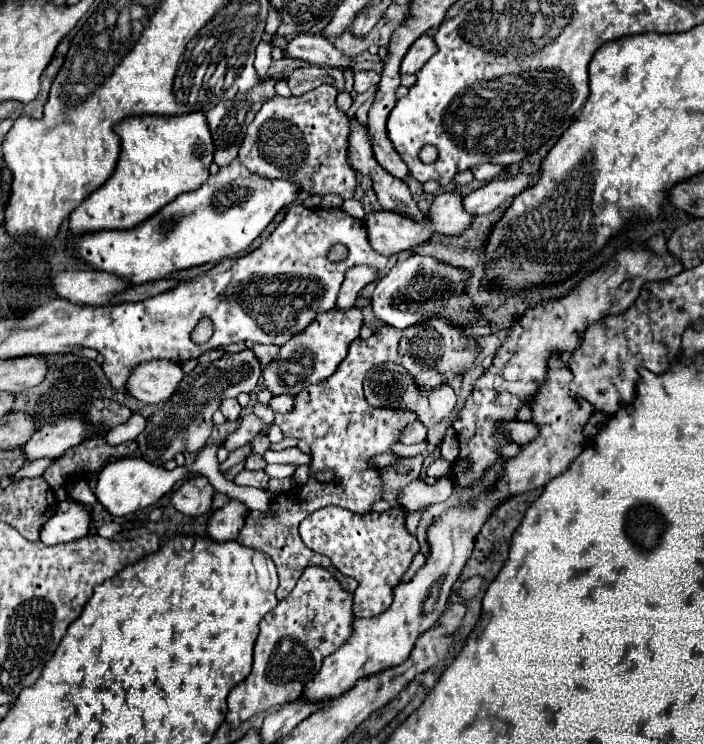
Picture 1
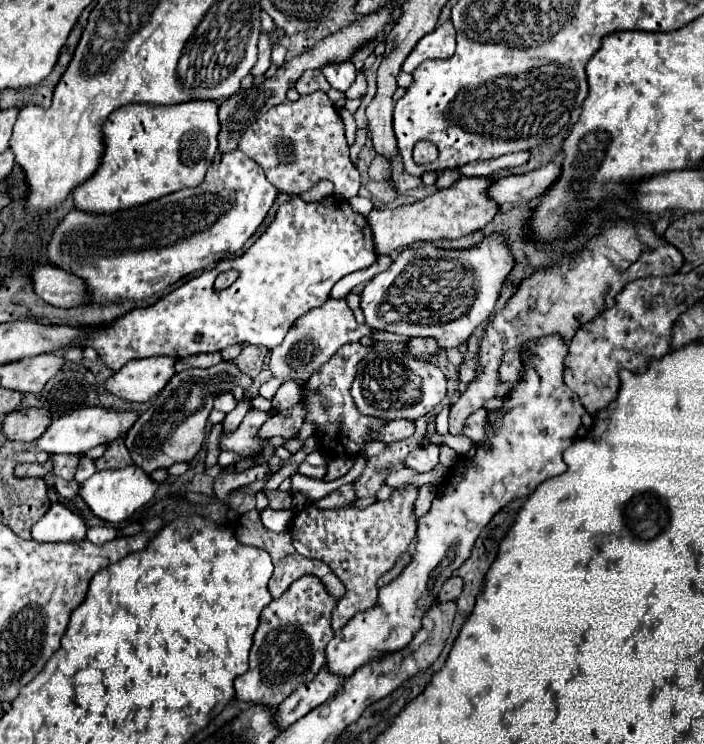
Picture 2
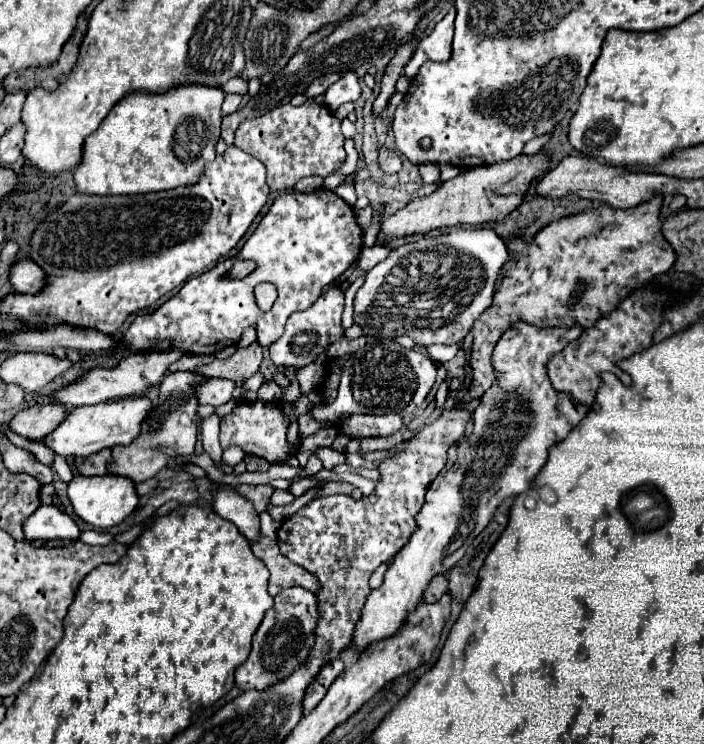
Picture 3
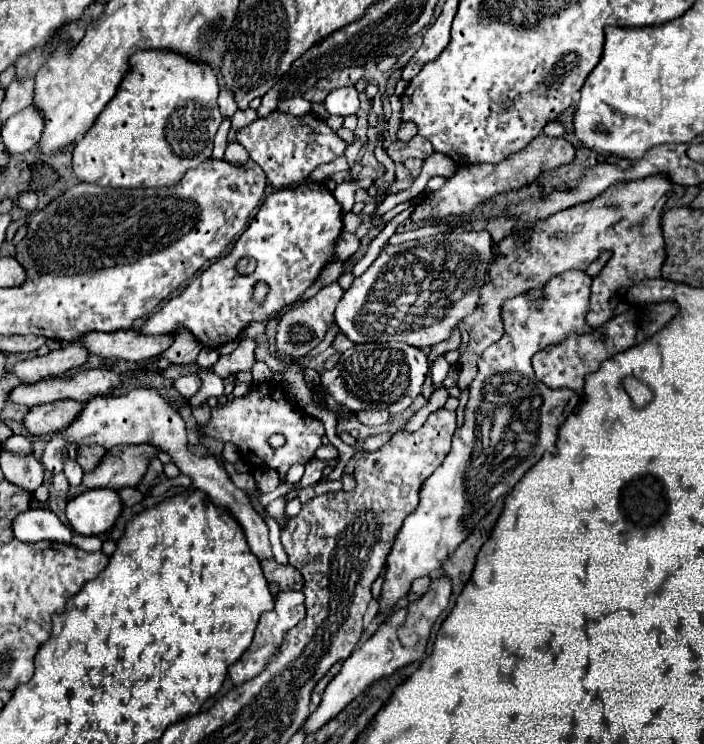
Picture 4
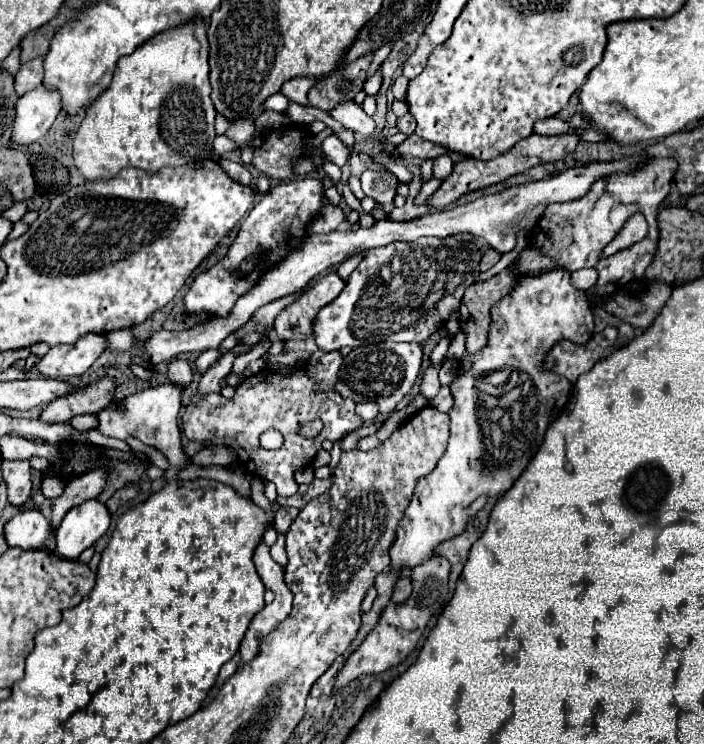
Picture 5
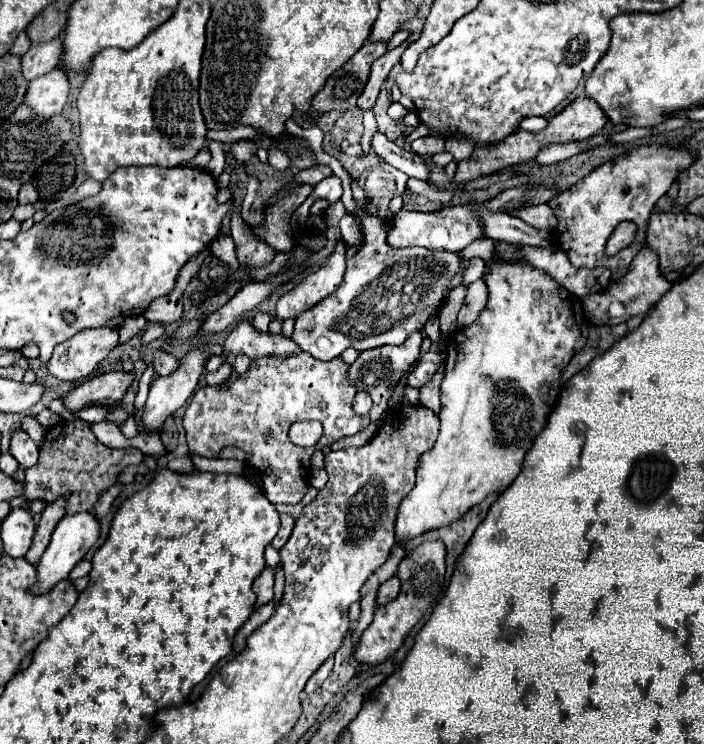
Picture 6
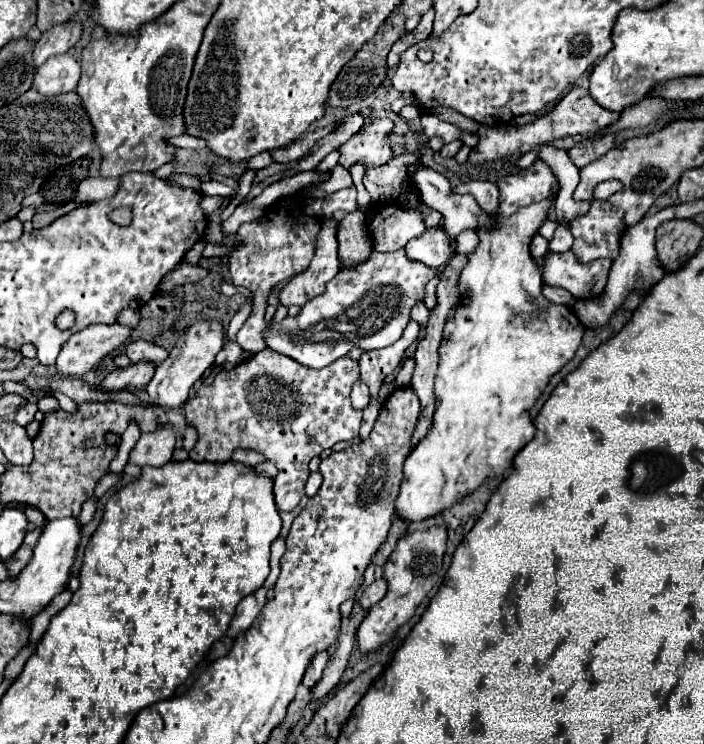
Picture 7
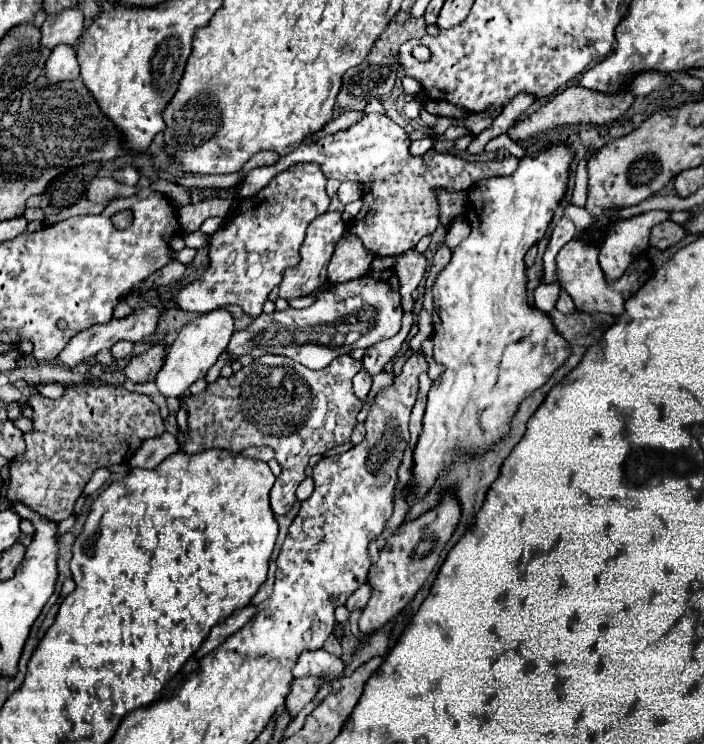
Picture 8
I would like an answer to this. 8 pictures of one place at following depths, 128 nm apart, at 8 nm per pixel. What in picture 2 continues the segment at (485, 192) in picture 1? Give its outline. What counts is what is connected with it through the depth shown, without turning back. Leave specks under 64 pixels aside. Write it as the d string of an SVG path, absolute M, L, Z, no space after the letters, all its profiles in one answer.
M550 162L538 170L520 174L520 176L504 176L504 178L496 178L492 188L490 188L490 196L500 202L518 202L518 200L534 200L538 196L542 196L560 176L562 172L562 164Z

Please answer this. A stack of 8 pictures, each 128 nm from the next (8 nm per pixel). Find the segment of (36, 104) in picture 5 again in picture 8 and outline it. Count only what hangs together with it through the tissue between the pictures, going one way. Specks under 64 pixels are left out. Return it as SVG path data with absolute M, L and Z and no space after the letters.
M58 44L46 64L46 76L50 80L76 80L80 76L80 66L76 60L76 48L68 44Z

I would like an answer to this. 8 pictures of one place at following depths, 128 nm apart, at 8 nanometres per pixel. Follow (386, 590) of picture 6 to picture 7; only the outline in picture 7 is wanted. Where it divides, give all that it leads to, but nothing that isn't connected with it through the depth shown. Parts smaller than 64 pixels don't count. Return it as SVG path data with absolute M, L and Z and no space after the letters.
M380 578L380 580L372 582L372 584L362 592L362 596L358 598L358 604L368 610L370 606L374 606L376 602L380 602L380 600L384 598L384 592L386 592L386 584L384 584L384 580Z

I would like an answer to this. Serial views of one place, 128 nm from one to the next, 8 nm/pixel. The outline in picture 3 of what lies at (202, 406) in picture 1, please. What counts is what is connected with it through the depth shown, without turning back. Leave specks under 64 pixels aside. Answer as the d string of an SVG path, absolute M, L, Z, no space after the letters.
M172 372L166 374L160 384L158 406L150 412L142 424L142 434L128 446L114 446L112 460L108 462L108 474L128 476L132 482L144 482L154 478L160 468L168 464L170 458L194 454L194 444L198 436L198 418L196 408L200 406L194 400L194 382L204 380L204 376L194 372Z

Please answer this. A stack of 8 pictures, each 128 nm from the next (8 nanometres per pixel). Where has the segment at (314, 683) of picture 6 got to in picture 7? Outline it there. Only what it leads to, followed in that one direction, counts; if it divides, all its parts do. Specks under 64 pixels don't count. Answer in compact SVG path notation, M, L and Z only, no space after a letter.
M318 652L318 654L312 658L312 662L308 664L308 670L306 670L304 678L302 678L302 684L312 686L314 682L320 680L322 670L324 670L324 666L326 666L326 662L328 662L328 656L330 656L328 652Z

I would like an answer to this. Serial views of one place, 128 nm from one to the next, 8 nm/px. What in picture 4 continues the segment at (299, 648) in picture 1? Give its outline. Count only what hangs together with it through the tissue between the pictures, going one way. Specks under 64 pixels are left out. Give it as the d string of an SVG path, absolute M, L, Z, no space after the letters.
M286 590L286 592L280 592L276 596L276 604L270 612L264 612L258 620L258 626L254 630L254 638L252 638L252 644L248 646L248 650L240 656L240 660L236 664L232 664L228 668L228 674L232 678L234 684L242 684L244 680L250 680L252 676L256 676L258 672L262 672L266 668L266 662L268 658L278 650L280 646L280 640L284 638L284 632L288 632L288 628L294 628L300 620L304 618L304 594L302 592L292 592L292 590Z

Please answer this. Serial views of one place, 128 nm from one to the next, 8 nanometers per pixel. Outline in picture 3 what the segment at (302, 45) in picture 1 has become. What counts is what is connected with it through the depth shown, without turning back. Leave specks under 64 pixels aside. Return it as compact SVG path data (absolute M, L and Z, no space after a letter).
M344 72L338 82L334 82L328 92L324 94L324 106L330 110L336 110L338 106L346 102L356 102L360 98L360 82L354 72Z

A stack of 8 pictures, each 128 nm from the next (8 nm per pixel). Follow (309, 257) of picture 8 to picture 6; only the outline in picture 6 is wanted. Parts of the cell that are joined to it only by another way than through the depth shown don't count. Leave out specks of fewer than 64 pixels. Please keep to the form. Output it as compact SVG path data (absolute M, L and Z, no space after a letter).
M338 242L330 258L322 264L322 268L306 276L292 290L284 292L278 298L276 316L282 320L296 318L296 314L312 308L320 300L330 296L344 278L344 264L346 264L346 246L344 242Z

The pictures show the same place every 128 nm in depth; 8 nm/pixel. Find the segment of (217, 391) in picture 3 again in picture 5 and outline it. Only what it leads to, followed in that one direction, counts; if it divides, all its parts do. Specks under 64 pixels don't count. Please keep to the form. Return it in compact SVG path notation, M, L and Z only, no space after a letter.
M182 358L172 360L168 364L168 378L172 384L180 384L180 386L188 386L192 382L192 370L190 364Z

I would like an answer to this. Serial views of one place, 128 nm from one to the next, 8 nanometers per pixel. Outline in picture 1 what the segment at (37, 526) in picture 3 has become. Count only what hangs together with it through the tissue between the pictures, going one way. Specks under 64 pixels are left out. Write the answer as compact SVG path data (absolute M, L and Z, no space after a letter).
M64 500L58 504L56 514L42 526L40 540L44 544L60 544L60 542L76 542L88 534L90 514L84 506Z

